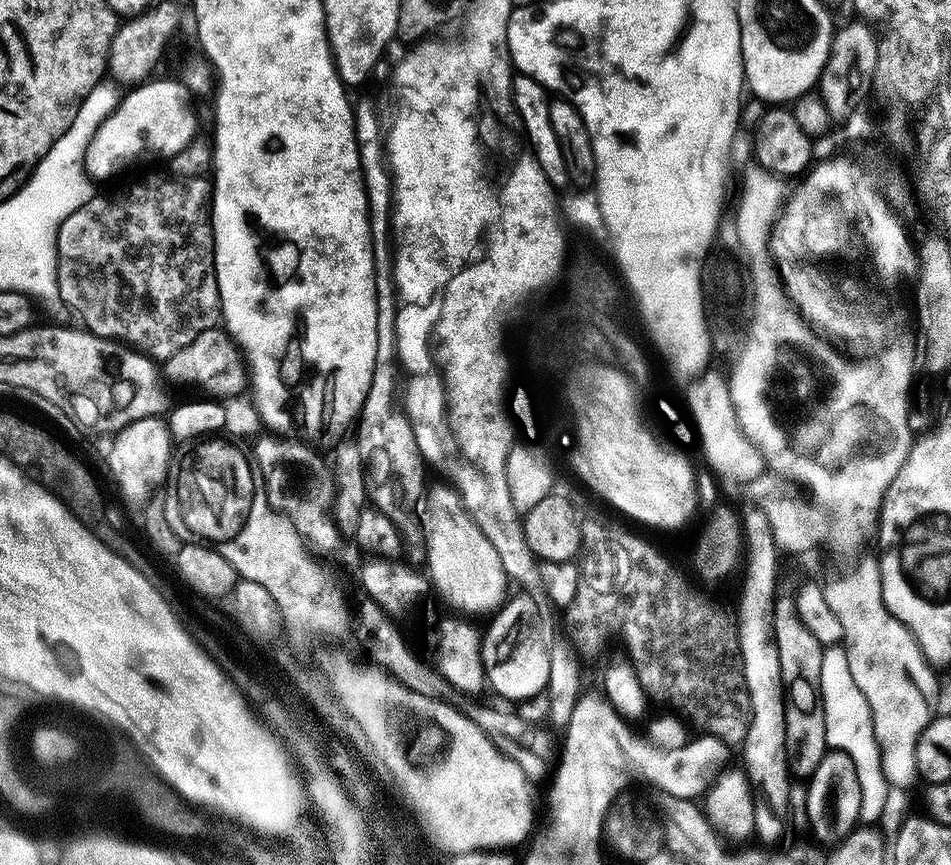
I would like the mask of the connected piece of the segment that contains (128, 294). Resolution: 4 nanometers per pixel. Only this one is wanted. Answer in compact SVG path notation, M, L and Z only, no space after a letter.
M136 188L125 196L100 196L93 195L91 200L86 201L62 226L56 235L56 277L58 278L58 290L60 291L60 303L66 309L77 312L85 329L95 336L114 339L125 343L129 347L142 351L157 362L169 360L174 354L194 342L194 338L205 330L215 327L221 319L220 295L218 294L218 282L216 281L216 263L212 257L212 226L207 211L188 212L184 220L176 212L160 212L160 204L152 197L148 188Z

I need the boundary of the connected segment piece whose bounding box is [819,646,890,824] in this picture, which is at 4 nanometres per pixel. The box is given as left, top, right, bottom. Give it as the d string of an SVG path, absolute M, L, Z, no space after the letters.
M825 647L819 684L829 749L842 751L855 764L859 789L862 790L860 820L866 824L877 823L876 820L884 812L890 785L882 770L881 752L878 750L877 739L874 738L869 703L866 702L866 698L862 696L862 692L854 683L843 647Z

